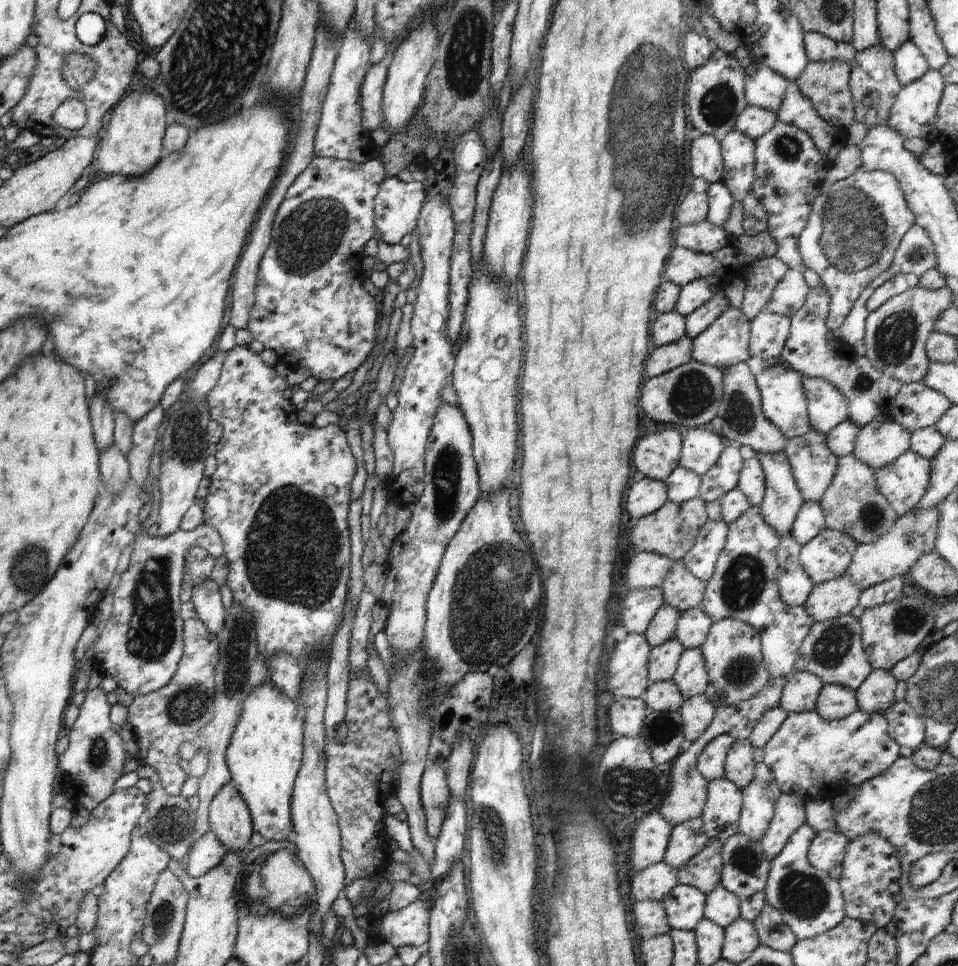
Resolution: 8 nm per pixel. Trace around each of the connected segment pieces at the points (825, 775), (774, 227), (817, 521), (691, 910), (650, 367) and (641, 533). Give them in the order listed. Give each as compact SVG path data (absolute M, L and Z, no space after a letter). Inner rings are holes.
M858 709L840 720L824 720L816 712L788 713L788 718L778 727L778 732L764 745L763 763L770 768L781 792L799 792L806 800L829 798L833 793L848 787L859 787L863 782L880 776L900 757L900 745L890 738L888 721L883 714L862 712Z
M776 121L770 132L759 136L755 142L755 171L751 193L760 201L768 214L770 236L777 241L778 260L790 269L799 269L803 260L798 250L798 236L806 224L814 200L820 196L822 182L830 165L825 154L801 128Z
M803 502L792 525L791 533L794 540L797 540L798 544L802 546L818 536L818 533L825 528L824 512L820 508L820 503Z
M676 885L662 901L671 929L693 931L704 916L706 895L688 885Z
M688 335L682 340L654 348L654 352L646 358L646 374L660 376L691 361L694 340Z
M693 498L680 504L668 501L656 512L640 518L634 528L634 534L630 532L630 538L632 538L632 544L638 553L656 553L667 556L674 561L680 561L696 544L696 534L702 525L708 522L708 519L705 502L700 498Z

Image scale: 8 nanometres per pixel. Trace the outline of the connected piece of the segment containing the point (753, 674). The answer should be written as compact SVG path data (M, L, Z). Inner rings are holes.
M725 618L712 623L701 651L707 668L705 695L715 706L735 705L756 696L772 680L762 656L762 646L758 632L745 622Z

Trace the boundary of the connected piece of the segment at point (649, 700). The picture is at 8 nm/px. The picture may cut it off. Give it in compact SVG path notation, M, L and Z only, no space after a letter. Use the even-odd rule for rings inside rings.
M672 680L653 682L641 696L641 699L650 710L679 712L684 698Z

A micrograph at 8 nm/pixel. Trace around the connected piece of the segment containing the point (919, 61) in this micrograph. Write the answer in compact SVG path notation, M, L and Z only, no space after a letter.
M909 40L902 44L898 50L895 50L893 55L894 72L900 86L912 84L930 70L930 66L920 50Z

